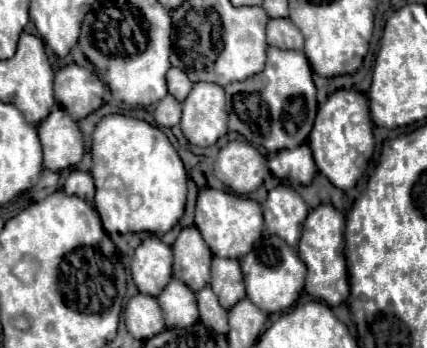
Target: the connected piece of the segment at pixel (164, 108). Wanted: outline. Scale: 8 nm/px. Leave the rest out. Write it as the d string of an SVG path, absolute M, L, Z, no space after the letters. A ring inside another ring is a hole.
M165 95L165 97L157 103L153 117L155 117L157 125L161 125L161 127L179 125L179 119L181 119L181 103L179 103L175 97Z

